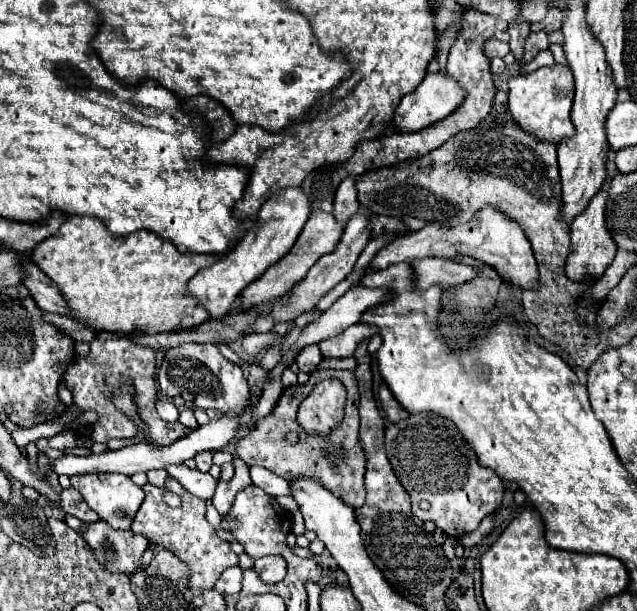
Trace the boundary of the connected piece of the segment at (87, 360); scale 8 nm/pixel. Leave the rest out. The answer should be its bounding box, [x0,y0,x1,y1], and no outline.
[61,332,189,446]

